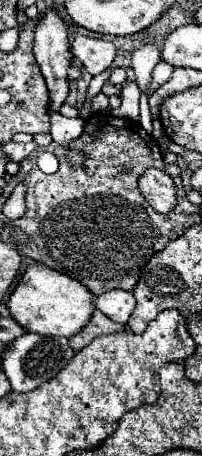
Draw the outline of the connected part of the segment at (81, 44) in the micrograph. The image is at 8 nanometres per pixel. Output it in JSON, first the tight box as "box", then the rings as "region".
{"box":[70,35,116,75],"region":[[[82,35],[72,41],[70,51],[76,59],[84,63],[84,69],[90,75],[98,75],[106,71],[116,57],[114,43],[106,39],[94,39],[94,37],[82,37]]]}

